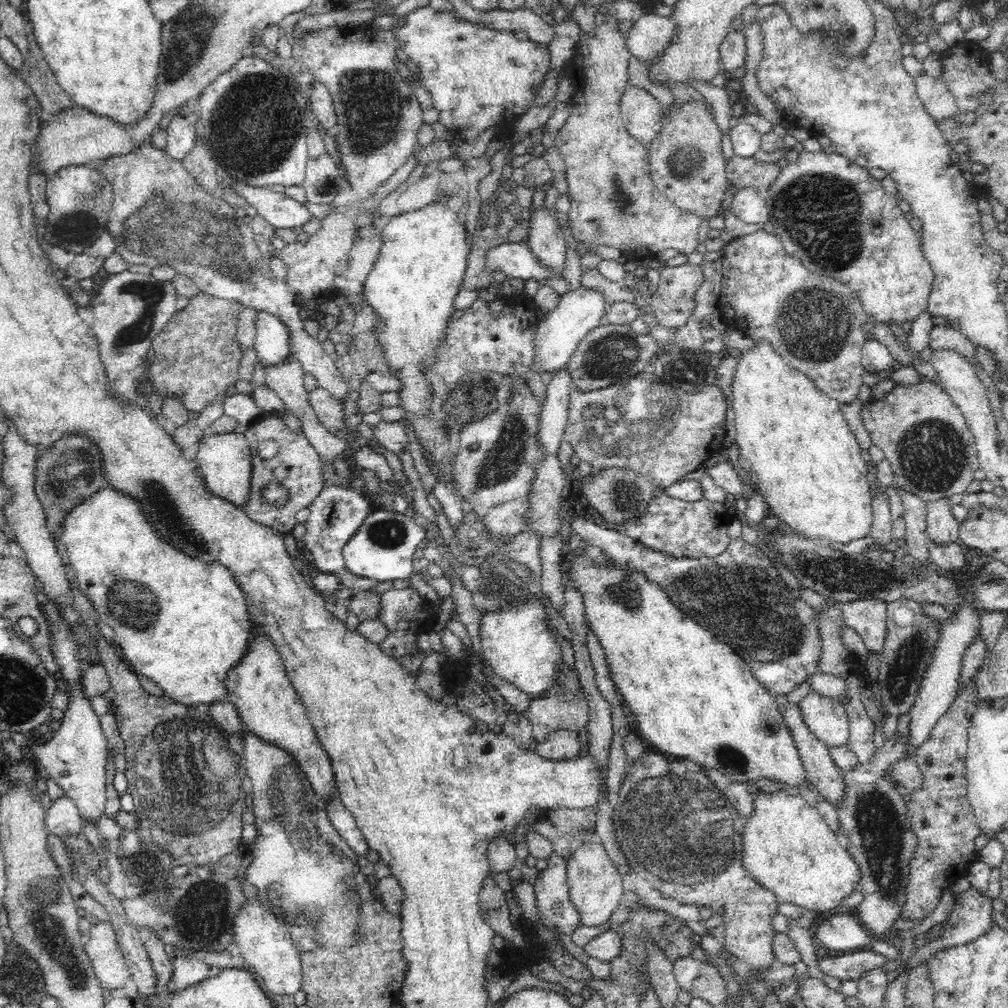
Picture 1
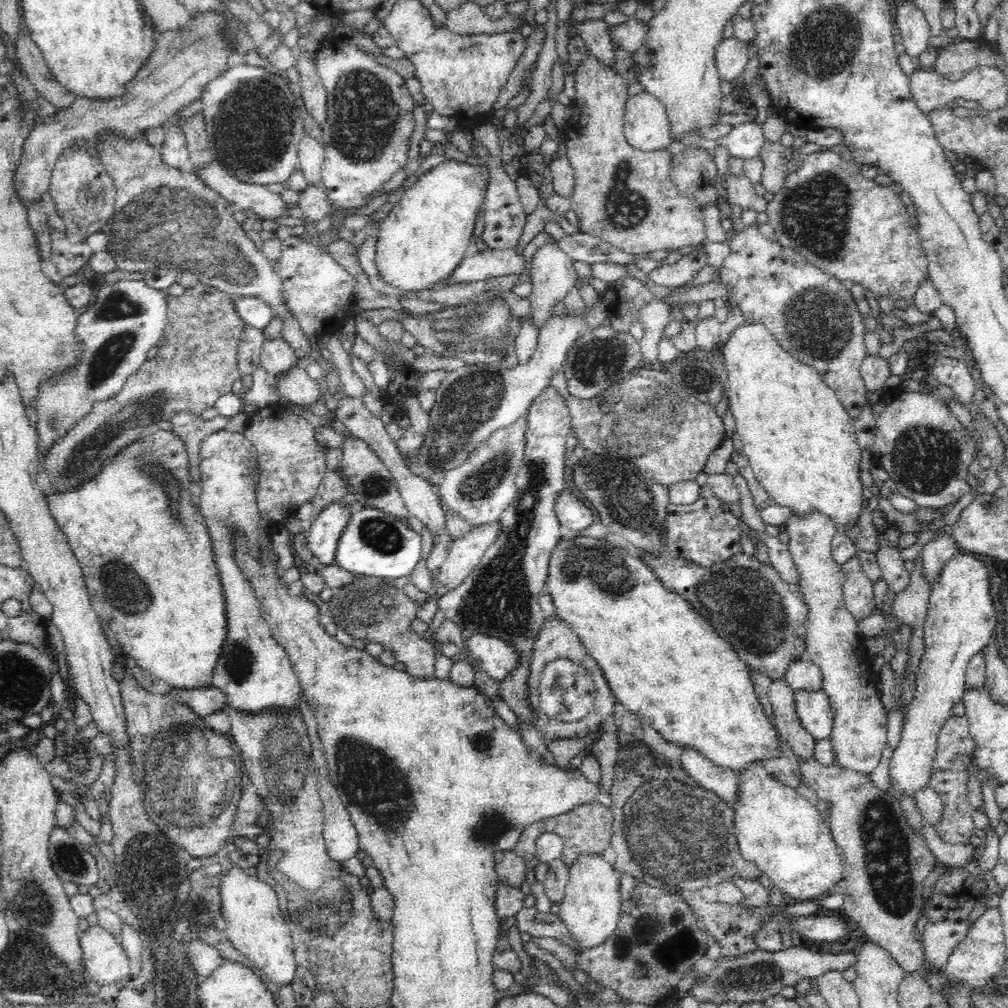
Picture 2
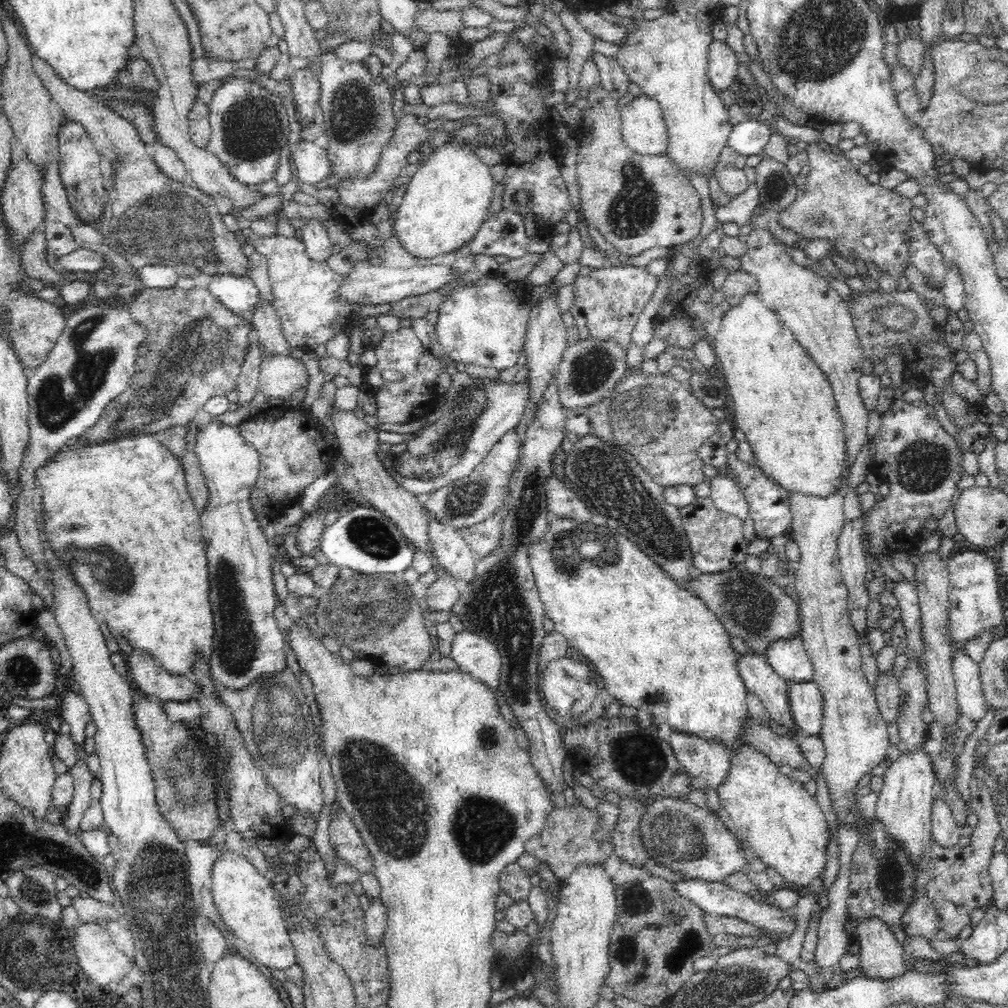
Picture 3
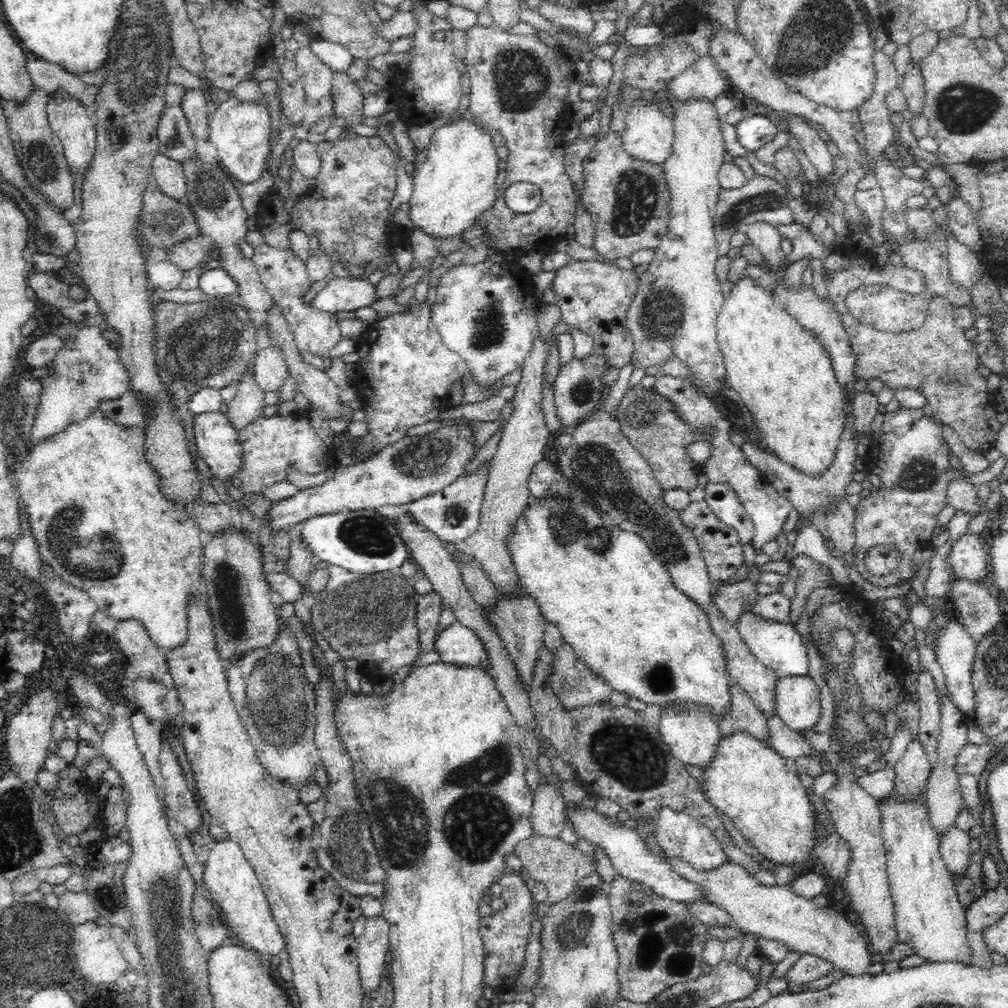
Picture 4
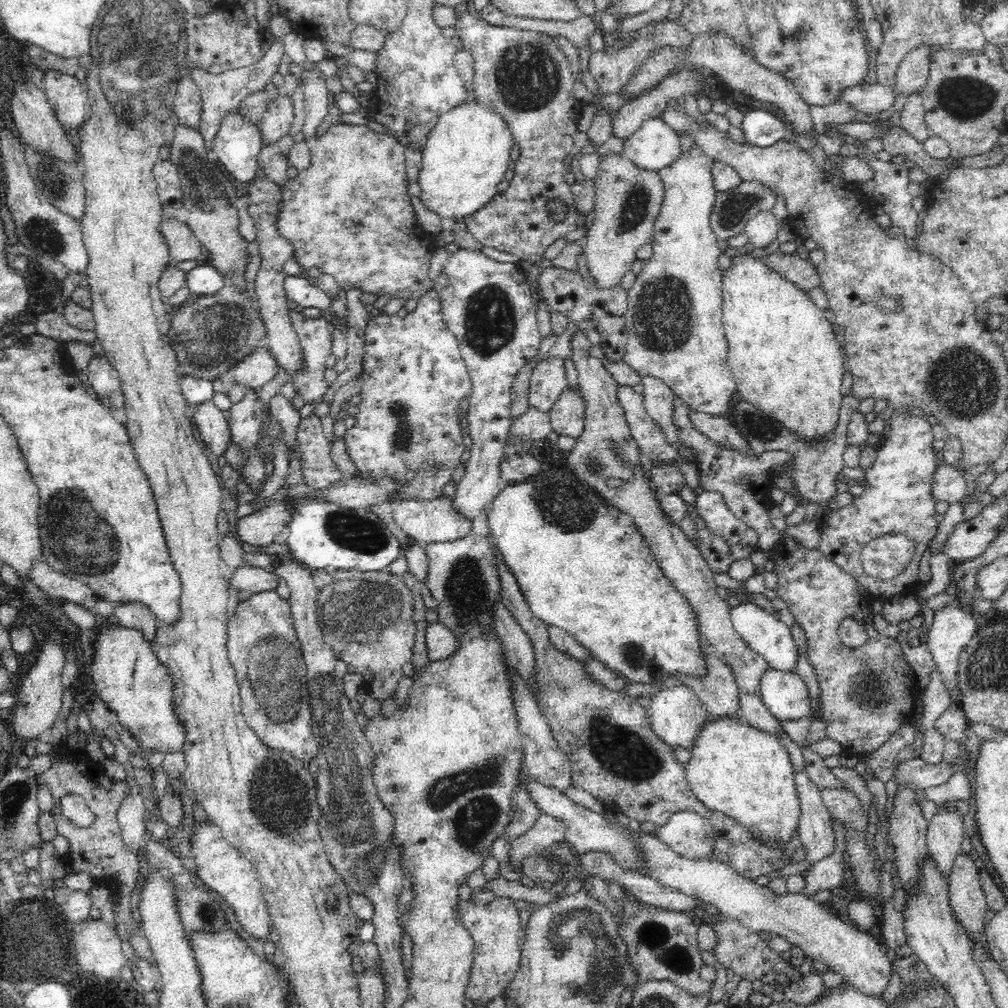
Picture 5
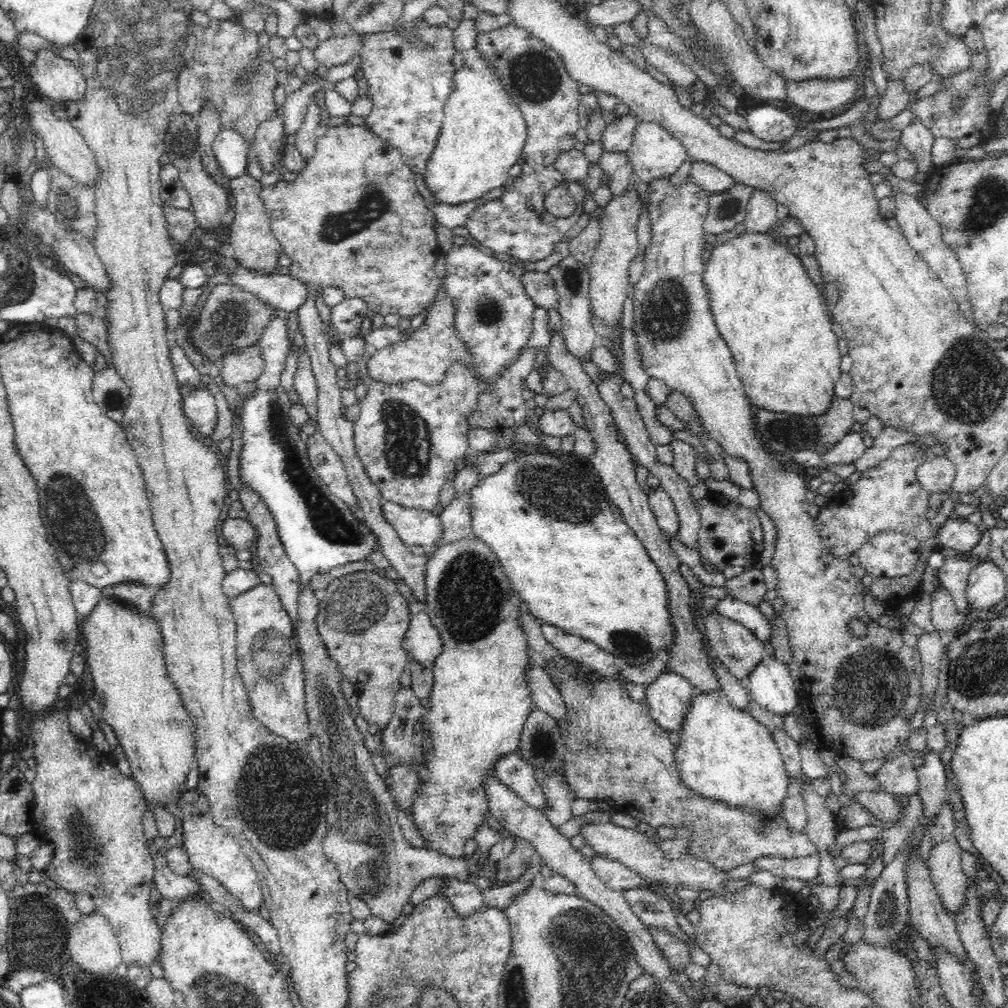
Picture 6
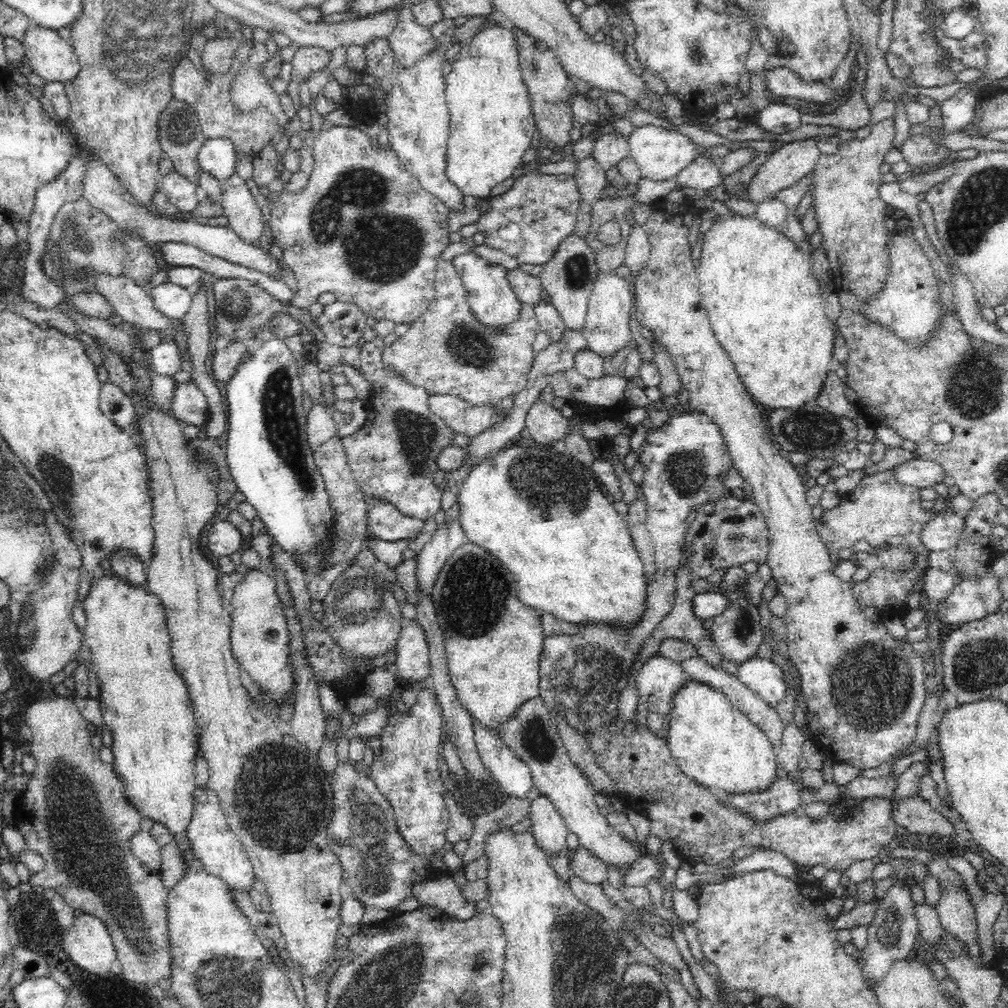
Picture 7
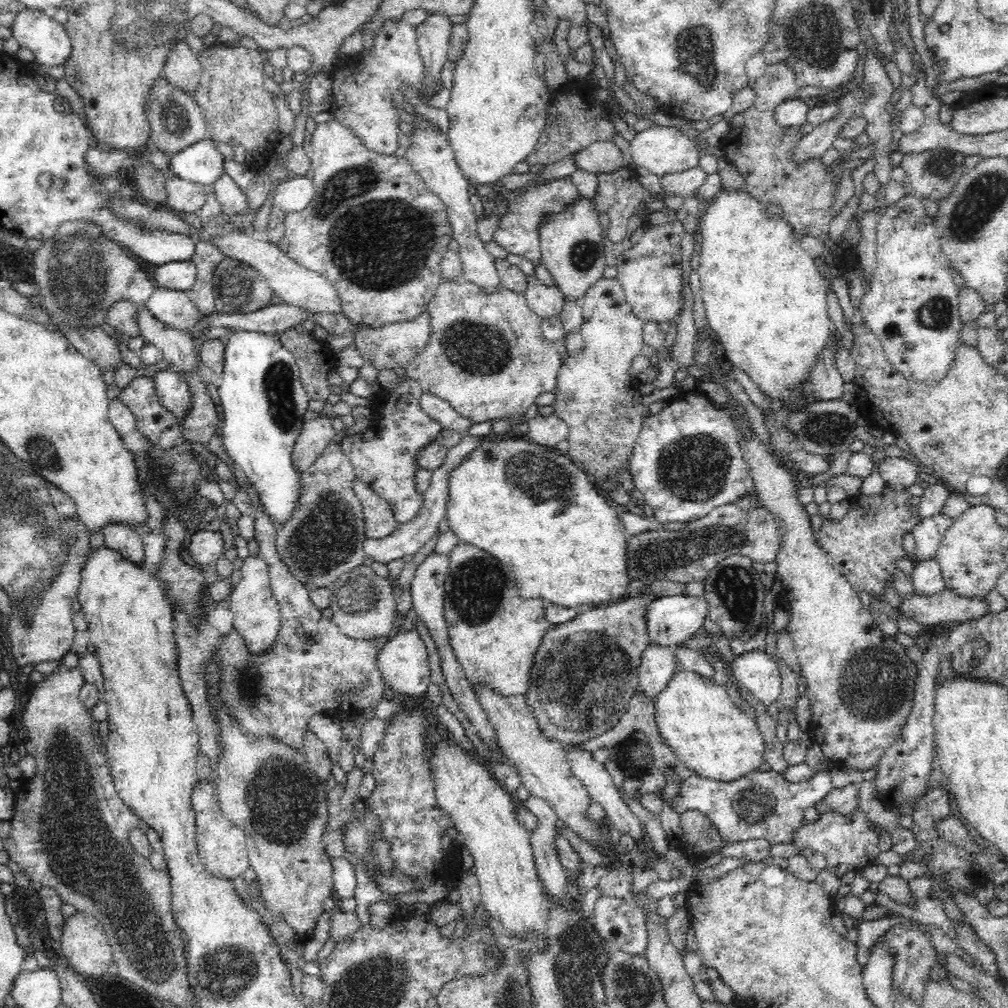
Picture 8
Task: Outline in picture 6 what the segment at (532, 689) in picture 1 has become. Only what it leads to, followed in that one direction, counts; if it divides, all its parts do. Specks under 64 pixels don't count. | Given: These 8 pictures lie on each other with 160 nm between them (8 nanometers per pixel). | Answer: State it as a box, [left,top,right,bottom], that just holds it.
[404,609,443,669]

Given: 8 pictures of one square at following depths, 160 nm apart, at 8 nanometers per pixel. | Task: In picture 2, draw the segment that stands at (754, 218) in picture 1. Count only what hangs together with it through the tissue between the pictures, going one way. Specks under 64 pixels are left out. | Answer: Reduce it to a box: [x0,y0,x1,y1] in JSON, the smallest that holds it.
[724,175,768,214]

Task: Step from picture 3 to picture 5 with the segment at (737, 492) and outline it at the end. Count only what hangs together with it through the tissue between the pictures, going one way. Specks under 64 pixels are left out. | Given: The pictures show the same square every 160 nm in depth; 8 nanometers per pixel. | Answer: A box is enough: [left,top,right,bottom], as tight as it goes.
[694,490,760,560]

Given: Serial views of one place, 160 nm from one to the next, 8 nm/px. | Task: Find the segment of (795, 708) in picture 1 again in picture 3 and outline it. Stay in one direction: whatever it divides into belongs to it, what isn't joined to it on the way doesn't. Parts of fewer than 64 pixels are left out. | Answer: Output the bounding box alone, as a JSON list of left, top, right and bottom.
[737,652,797,730]

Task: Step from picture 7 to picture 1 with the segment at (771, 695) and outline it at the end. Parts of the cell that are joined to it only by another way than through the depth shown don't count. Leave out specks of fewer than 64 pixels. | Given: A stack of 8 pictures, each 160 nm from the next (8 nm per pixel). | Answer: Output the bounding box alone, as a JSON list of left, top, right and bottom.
[799,691,849,747]

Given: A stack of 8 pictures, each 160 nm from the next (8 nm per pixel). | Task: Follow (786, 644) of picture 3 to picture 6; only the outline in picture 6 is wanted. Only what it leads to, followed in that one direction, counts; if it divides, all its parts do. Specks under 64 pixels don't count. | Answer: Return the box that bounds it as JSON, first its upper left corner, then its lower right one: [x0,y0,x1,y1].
[716,596,773,645]

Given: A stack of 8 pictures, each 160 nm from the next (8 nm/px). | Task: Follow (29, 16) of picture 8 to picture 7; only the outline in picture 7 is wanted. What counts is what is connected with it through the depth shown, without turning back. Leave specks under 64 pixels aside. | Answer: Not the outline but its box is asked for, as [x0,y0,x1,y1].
[22,25,80,86]

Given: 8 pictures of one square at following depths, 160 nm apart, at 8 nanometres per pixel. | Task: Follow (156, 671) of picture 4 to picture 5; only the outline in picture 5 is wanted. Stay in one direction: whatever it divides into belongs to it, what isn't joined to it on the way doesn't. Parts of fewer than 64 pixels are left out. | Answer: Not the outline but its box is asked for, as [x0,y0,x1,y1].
[113,602,156,642]

